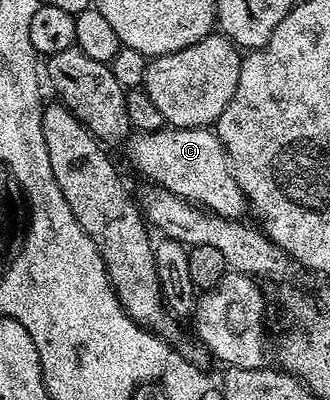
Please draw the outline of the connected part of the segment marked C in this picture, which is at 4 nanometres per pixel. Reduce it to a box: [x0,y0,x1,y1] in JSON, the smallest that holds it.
[127,127,247,220]

